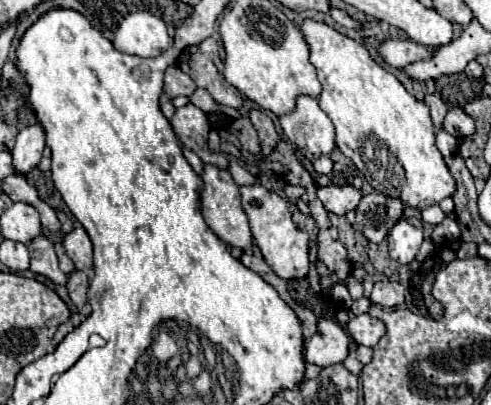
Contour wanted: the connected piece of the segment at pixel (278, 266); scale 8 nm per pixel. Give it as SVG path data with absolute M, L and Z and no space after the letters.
M261 185L241 187L241 199L243 211L249 217L253 239L259 245L267 265L283 279L303 279L309 271L309 237L291 221L287 201L277 193L269 193Z

